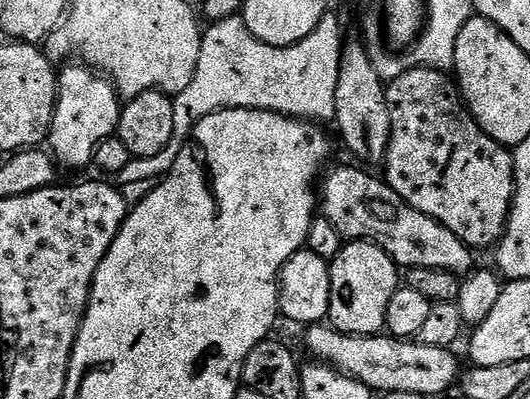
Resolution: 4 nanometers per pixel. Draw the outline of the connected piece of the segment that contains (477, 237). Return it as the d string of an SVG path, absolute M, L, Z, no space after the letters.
M414 66L405 70L399 78L393 79L387 85L386 99L390 113L390 143L384 163L384 169L386 169L384 181L394 189L396 196L400 196L412 208L416 208L416 212L424 212L424 216L432 216L432 220L444 224L448 232L460 236L465 246L479 248L478 246L491 245L490 247L493 247L501 242L503 234L506 233L506 221L510 219L510 205L514 203L514 155L507 147L492 140L492 136L485 134L476 124L476 120L462 101L455 79L444 70L433 70L431 66Z

